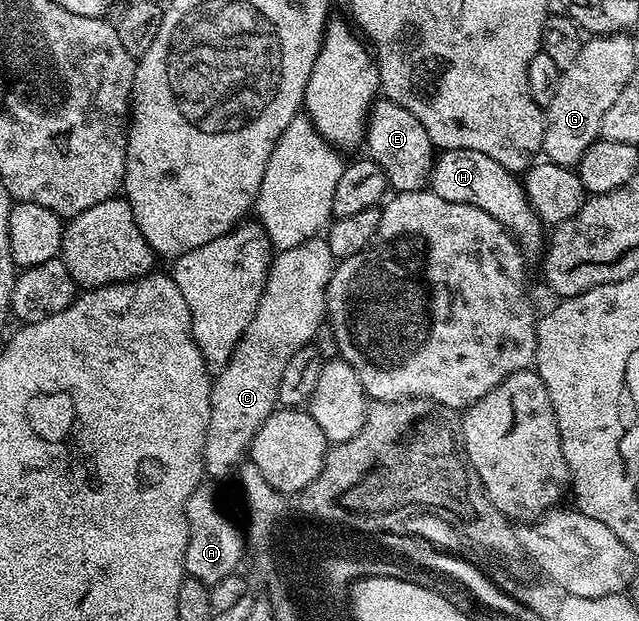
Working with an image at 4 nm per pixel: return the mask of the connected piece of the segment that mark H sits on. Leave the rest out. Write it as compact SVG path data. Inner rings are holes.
M473 149L440 150L431 169L429 187L437 197L445 197L445 201L485 209L489 217L496 219L510 235L515 236L528 256L538 256L544 250L545 224L527 200L526 189L512 172L493 161L493 157L485 157L485 153L477 153Z

